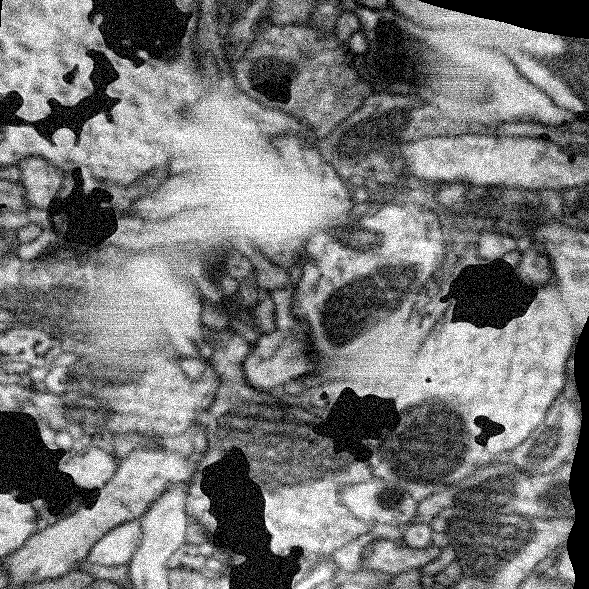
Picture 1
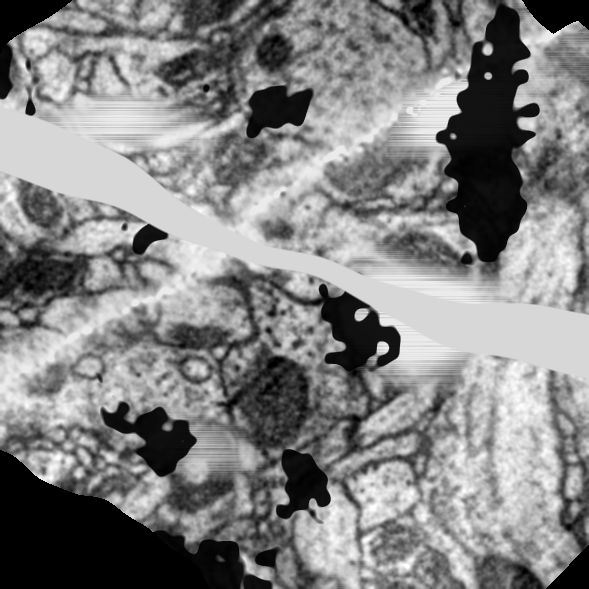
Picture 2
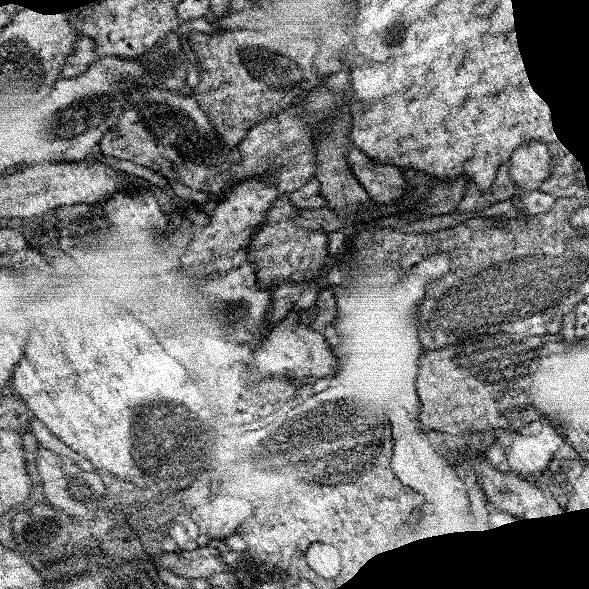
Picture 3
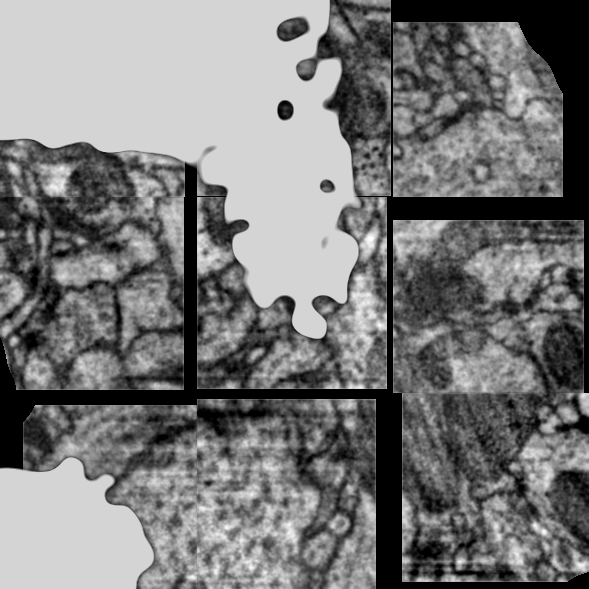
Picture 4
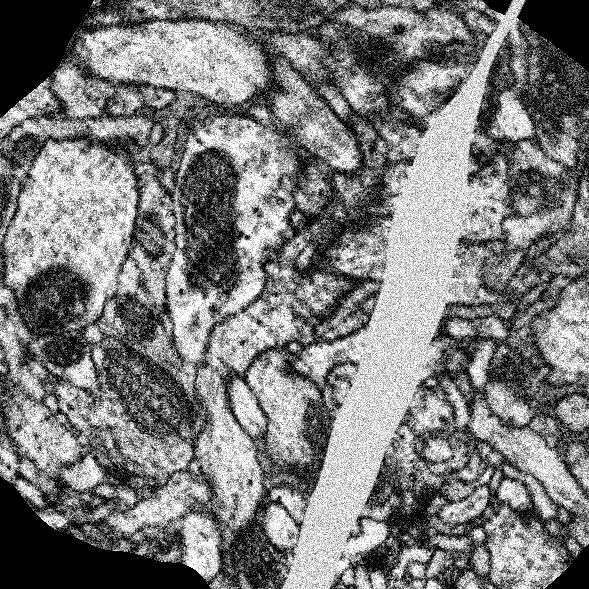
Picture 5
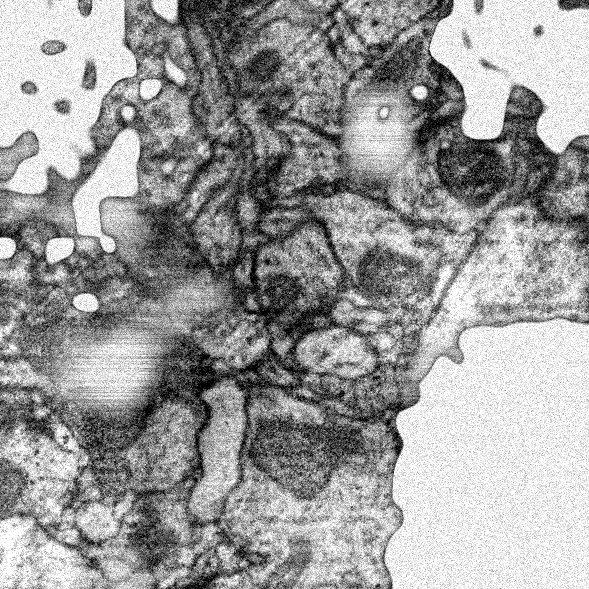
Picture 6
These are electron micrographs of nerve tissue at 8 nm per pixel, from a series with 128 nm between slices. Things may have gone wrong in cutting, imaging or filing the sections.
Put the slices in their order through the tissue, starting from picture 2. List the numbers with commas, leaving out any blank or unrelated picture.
2, 5, 1, 3, 6, 4

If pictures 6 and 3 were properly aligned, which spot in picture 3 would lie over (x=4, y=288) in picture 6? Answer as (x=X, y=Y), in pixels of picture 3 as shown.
(x=573, y=213)

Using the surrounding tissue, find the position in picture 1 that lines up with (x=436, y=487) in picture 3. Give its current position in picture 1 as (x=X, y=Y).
(x=174, y=501)

